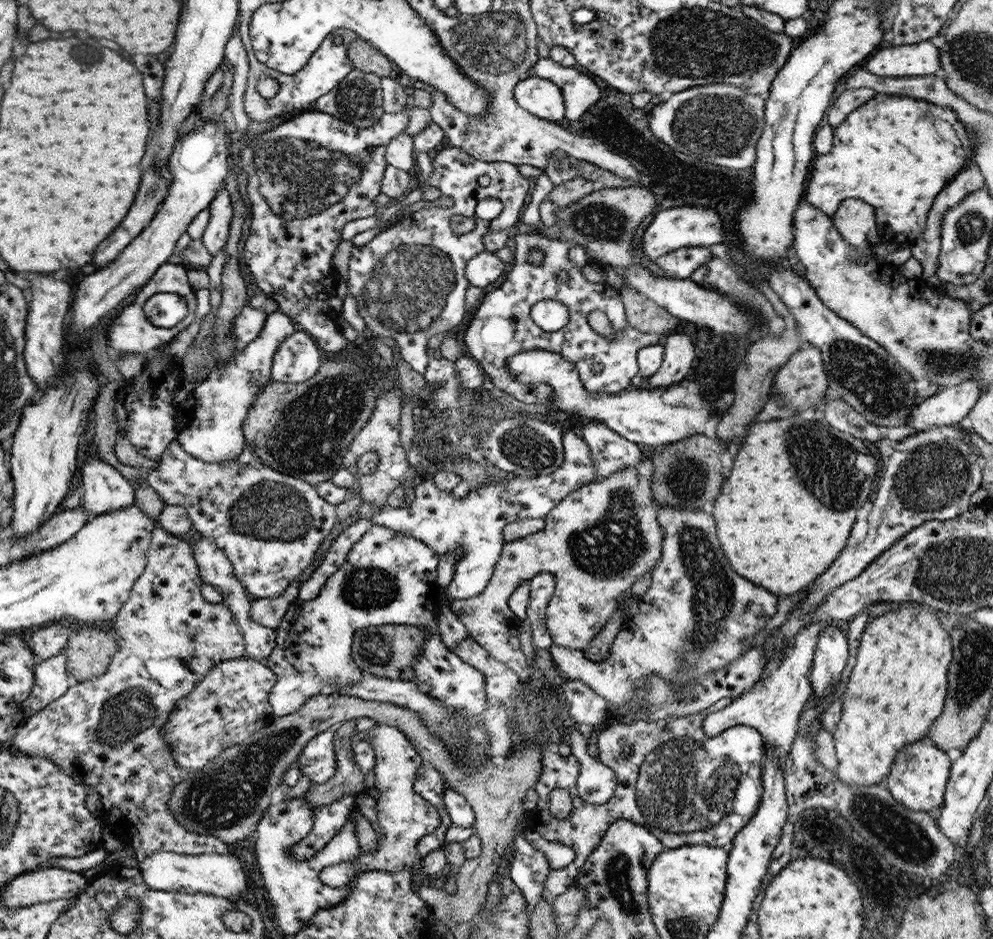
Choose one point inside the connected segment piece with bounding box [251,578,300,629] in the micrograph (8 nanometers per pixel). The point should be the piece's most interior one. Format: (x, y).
(269, 612)

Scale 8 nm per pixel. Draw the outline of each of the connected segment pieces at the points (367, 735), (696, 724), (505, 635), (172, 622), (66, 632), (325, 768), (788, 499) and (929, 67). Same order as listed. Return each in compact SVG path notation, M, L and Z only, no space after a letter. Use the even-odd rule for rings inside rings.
M379 724L376 729L370 729L364 733L360 733L356 729L356 731L352 731L352 734L354 742L362 739L370 741L376 753L377 759L374 767L376 782L374 787L379 790L379 796L375 801L378 825L381 826L384 837L376 839L378 849L374 853L360 850L360 857L356 857L352 861L331 864L331 866L324 868L321 871L321 880L332 888L340 888L351 882L352 876L356 876L356 874L372 870L396 872L405 866L412 867L417 876L425 876L423 858L420 858L416 846L422 836L430 834L440 825L442 819L440 819L438 810L414 791L416 773L418 773L421 764L424 763L421 756L406 738L406 735L392 725Z
M726 696L718 702L683 717L668 717L658 720L636 720L634 723L620 724L609 723L606 730L601 731L596 738L598 742L598 759L602 764L609 766L617 777L617 788L614 797L608 803L602 805L588 805L578 797L577 776L581 770L581 764L574 755L562 756L556 750L556 743L544 743L542 757L542 774L538 778L534 790L540 796L537 807L525 816L526 828L541 834L550 843L561 843L571 847L576 855L576 860L567 864L564 868L551 869L545 880L543 898L552 903L559 894L566 892L576 880L580 867L600 846L602 837L607 828L614 824L626 821L631 824L640 824L647 828L664 849L672 850L685 845L709 845L721 848L732 843L736 834L744 825L748 824L756 814L762 794L762 765L765 759L766 743L756 728L748 725L734 725L724 729L720 734L707 737L703 727L706 717L716 710L724 709L730 705L734 698ZM556 788L567 789L572 797L572 816L568 820L556 820L548 808L550 793Z
M642 450L638 468L626 467L609 474L601 481L592 481L564 497L546 516L545 527L527 537L504 542L492 579L478 595L468 599L444 598L444 603L468 629L471 638L484 647L496 660L511 668L522 680L528 681L526 657L520 649L518 626L520 618L509 607L509 598L516 587L532 580L536 573L549 572L555 580L555 591L546 609L546 624L554 646L582 651L614 616L614 611L632 596L633 584L659 564L663 532L657 519L651 495L654 465L650 451Z
M156 528L153 532L153 538L151 539L151 546L147 555L146 570L143 571L141 578L135 583L134 591L131 593L130 598L123 604L119 614L112 620L114 624L110 626L116 629L116 640L119 642L119 650L114 653L112 660L110 661L107 671L91 681L80 681L75 685L72 685L60 698L57 698L53 703L48 704L41 711L36 712L30 718L26 719L26 722L18 729L17 734L13 737L13 748L18 750L21 754L46 756L51 763L58 764L60 768L64 769L64 772L68 773L68 777L72 779L80 780L82 785L90 785L96 791L100 793L102 800L103 818L105 822L109 824L109 828L114 832L114 836L117 836L125 846L130 845L136 849L136 856L138 859L145 856L152 855L157 851L167 851L172 853L179 853L182 855L204 855L204 854L218 854L224 855L231 852L231 846L218 840L215 836L207 834L196 834L192 831L187 831L184 825L181 825L166 806L167 801L171 800L170 795L176 786L183 782L184 770L174 760L173 750L165 739L165 730L163 727L167 724L171 712L175 710L177 702L180 698L185 698L195 690L197 682L201 678L204 678L213 666L217 666L219 662L226 660L234 660L244 656L247 652L246 641L243 639L242 631L237 627L235 623L232 611L222 602L210 603L202 597L200 593L200 586L203 584L203 578L199 575L198 561L195 559L194 547L189 543L186 543L178 536L166 532L162 528Z
M52 623L47 627L38 628L28 639L28 644L35 652L36 664L61 653L73 633L72 628L60 623Z
M330 728L316 735L297 759L300 776L306 776L312 785L324 784L336 773L335 731Z
M793 417L784 419L772 419L770 421L754 422L749 427L749 431L745 436L744 446L740 448L740 452L736 454L736 460L732 464L732 472L730 478L726 480L716 506L712 510L712 516L716 520L718 526L718 540L720 546L728 558L728 562L732 564L734 572L738 572L740 576L744 576L746 580L766 588L768 592L780 597L782 595L790 596L796 592L808 588L838 556L838 552L846 547L848 536L850 536L850 528L856 520L856 512L866 502L872 490L872 482L877 477L877 470L882 465L882 460L874 452L868 452L868 448L864 446L862 439L855 438L847 432L835 429L824 420L806 421Z
M929 40L879 48L867 59L864 69L876 76L913 77L934 75L940 66L939 48Z

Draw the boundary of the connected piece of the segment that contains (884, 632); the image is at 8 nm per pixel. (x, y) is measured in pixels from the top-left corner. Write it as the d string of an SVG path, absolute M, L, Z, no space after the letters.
M904 605L867 623L841 698L841 722L832 732L838 762L835 773L842 784L864 788L878 785L889 776L896 753L903 746L928 738L930 725L943 711L952 659L951 633L944 629L934 610L927 605Z

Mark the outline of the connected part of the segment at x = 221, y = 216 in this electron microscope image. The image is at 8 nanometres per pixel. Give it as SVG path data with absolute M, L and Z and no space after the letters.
M222 188L209 204L210 218L204 229L201 241L215 255L225 248L229 235L229 226L233 217L231 198L226 188Z

